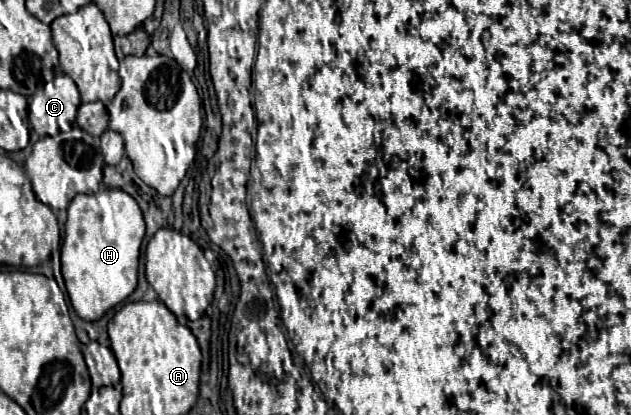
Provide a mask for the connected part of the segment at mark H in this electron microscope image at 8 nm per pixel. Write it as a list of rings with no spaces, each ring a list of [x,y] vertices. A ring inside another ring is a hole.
[[[105,188],[97,194],[79,194],[69,204],[65,222],[65,238],[61,246],[61,270],[69,300],[83,320],[99,320],[109,308],[123,302],[137,288],[137,264],[141,242],[145,236],[145,222],[137,202],[123,190]]]

